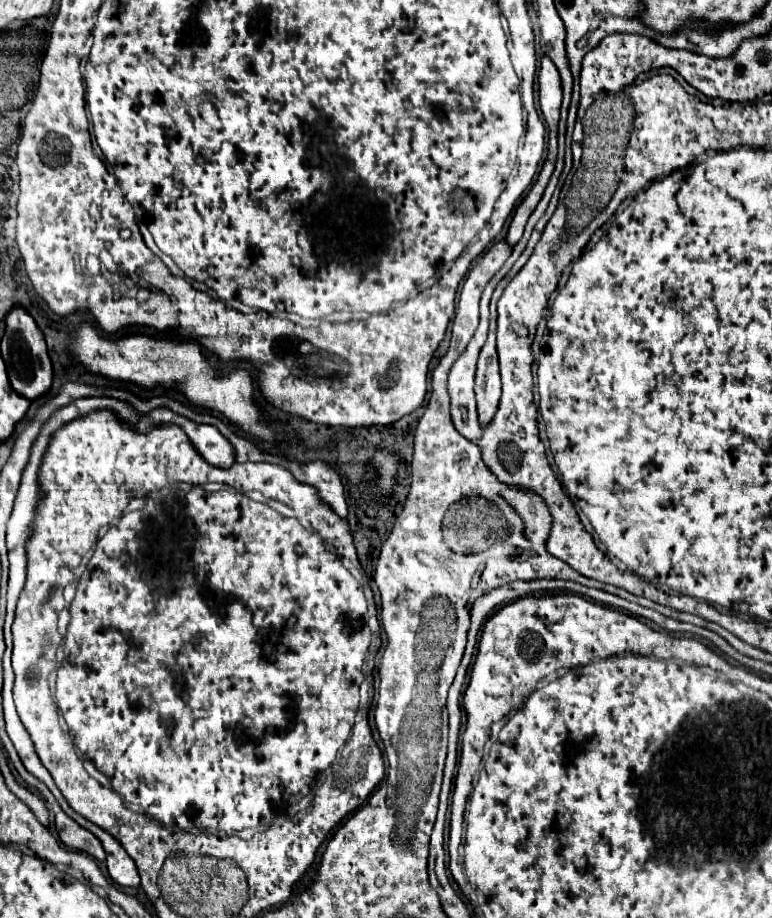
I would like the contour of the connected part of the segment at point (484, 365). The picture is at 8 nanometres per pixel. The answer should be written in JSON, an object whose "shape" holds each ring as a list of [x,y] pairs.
{"shape":[[[518,260],[516,270],[510,270],[510,274],[498,284],[498,288],[492,294],[492,302],[490,302],[490,332],[478,358],[476,390],[474,390],[476,402],[478,402],[478,418],[482,426],[486,426],[492,420],[498,408],[498,400],[500,400],[500,370],[498,370],[498,356],[496,356],[496,302],[502,296],[506,284],[518,272],[520,262],[522,260]]]}

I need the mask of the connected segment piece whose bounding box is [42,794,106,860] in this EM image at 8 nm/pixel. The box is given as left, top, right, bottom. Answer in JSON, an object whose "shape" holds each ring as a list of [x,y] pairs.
{"shape":[[[42,794],[42,796],[48,800],[48,804],[50,804],[52,812],[54,812],[54,824],[56,824],[56,832],[58,832],[60,840],[68,848],[86,852],[88,856],[92,856],[96,860],[104,860],[106,854],[104,854],[104,848],[100,846],[98,838],[92,832],[88,832],[86,828],[82,828],[80,824],[76,824],[70,816],[66,816],[52,794]]]}

